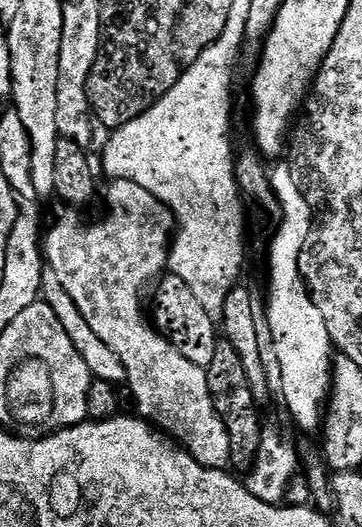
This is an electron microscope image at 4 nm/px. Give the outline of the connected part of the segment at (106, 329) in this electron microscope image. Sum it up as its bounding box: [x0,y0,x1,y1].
[42,178,232,471]

